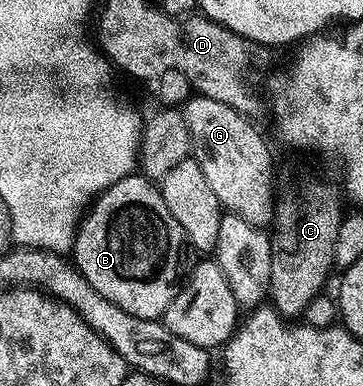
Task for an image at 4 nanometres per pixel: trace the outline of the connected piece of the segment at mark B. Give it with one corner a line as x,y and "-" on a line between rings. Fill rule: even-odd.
130,175
107,187
86,208
71,260
103,299
123,307
127,315
155,321
164,318
183,284
185,249
183,227
167,211
160,188
144,175

